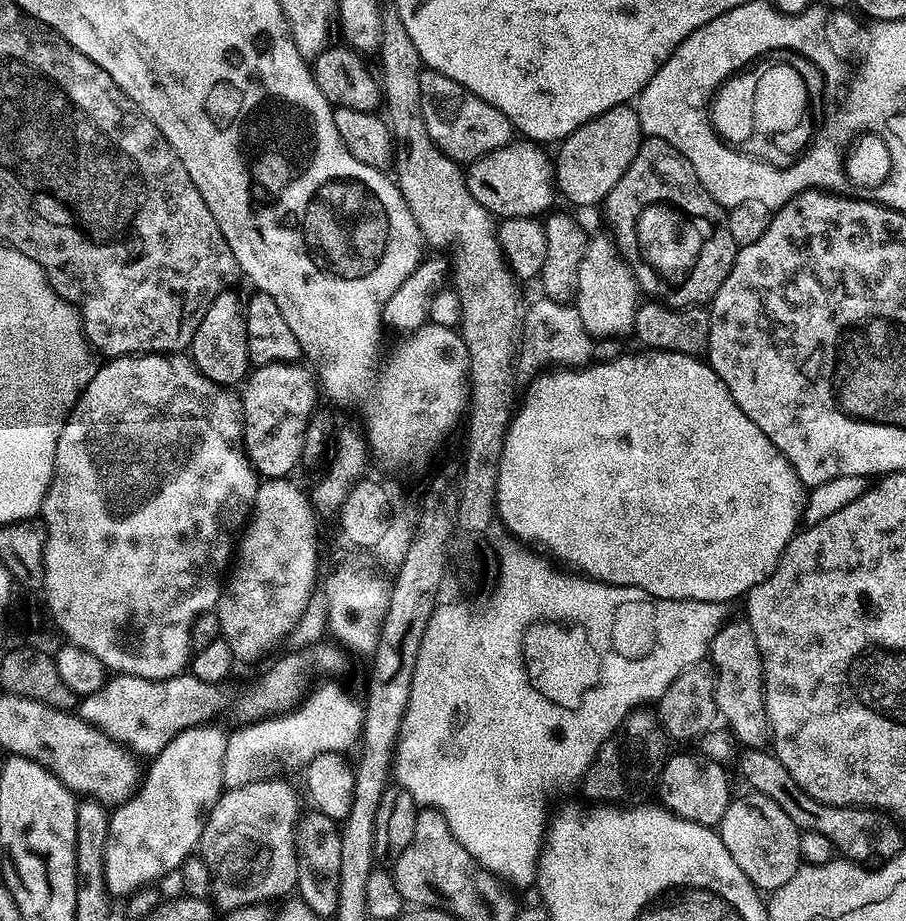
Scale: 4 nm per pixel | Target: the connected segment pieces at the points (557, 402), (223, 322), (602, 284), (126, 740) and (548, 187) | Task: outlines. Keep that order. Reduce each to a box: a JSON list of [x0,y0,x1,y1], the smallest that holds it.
[[495,351,806,604],[190,291,250,389],[574,235,641,338],[78,674,224,758],[464,138,554,218]]

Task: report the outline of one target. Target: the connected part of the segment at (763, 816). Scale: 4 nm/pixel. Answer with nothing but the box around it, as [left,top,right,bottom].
[718,791,802,894]

